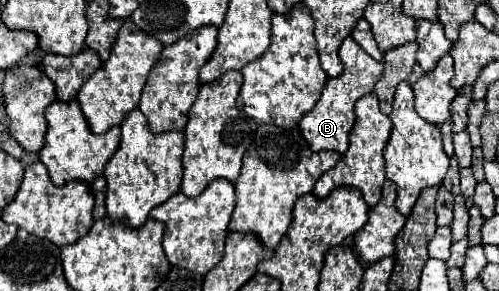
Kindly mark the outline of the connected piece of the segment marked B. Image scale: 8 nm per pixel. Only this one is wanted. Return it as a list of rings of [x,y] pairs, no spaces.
[[[347,36],[339,48],[339,60],[343,64],[343,72],[337,78],[329,78],[325,82],[323,94],[319,98],[319,102],[313,106],[311,112],[307,112],[299,124],[301,134],[305,136],[305,140],[309,142],[309,146],[319,152],[319,150],[337,150],[341,154],[345,154],[347,146],[349,146],[349,132],[355,124],[355,112],[353,106],[355,102],[369,94],[375,86],[375,82],[381,78],[383,74],[383,64],[375,58],[371,58],[367,52],[363,52],[363,48],[351,38]]]

